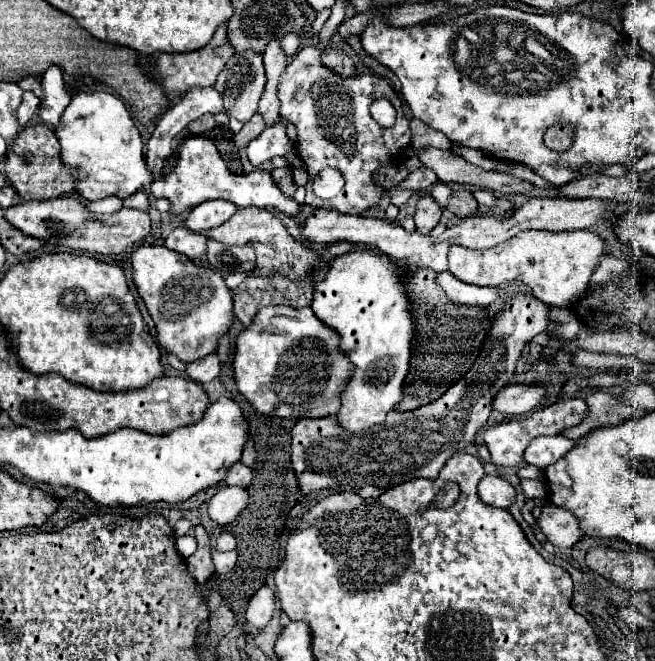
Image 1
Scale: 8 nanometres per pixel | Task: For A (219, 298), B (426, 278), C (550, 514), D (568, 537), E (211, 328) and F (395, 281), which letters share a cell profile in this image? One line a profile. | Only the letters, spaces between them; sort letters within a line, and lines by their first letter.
A E
B
C D
F

